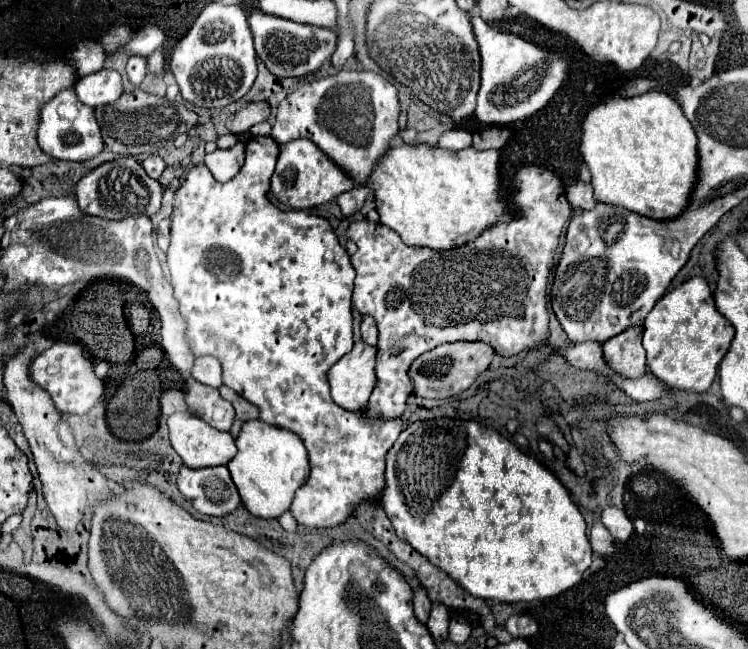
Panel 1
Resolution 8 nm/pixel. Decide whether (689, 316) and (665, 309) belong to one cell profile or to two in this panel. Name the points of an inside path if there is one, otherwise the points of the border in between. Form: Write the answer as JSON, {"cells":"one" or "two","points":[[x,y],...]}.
{"cells":"one","points":[[664,312]]}

